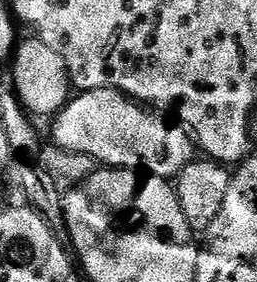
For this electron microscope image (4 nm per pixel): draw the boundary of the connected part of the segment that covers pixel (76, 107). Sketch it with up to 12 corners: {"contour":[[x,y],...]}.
{"contour":[[118,89],[82,91],[51,120],[59,150],[172,181],[189,128]]}

